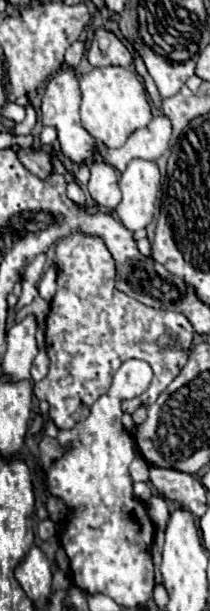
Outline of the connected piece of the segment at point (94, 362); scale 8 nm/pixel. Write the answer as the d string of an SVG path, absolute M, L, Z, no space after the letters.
M72 232L72 236L58 240L54 262L58 264L58 290L50 302L50 314L46 318L46 352L50 352L50 370L44 380L34 384L36 398L46 400L50 404L48 414L58 428L74 428L76 422L88 416L90 406L96 402L96 398L108 392L112 376L120 368L120 364L130 358L138 358L146 360L152 366L154 378L150 388L142 396L134 400L124 400L122 410L132 414L140 404L152 404L180 374L188 360L188 350L192 346L194 336L190 320L178 312L148 308L146 304L140 304L138 300L132 300L130 296L120 292L116 288L116 264L102 236Z

